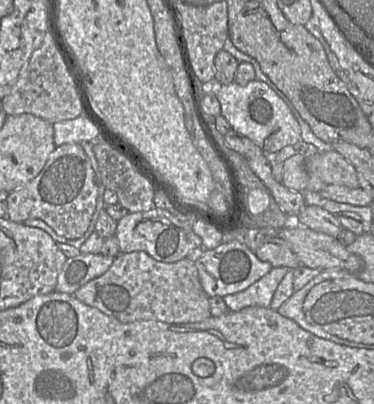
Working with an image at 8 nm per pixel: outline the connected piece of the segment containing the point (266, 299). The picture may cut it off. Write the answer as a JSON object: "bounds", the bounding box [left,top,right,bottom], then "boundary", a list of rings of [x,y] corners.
{"bounds":[223,267,287,311],"boundary":[[[273,267],[247,289],[223,297],[229,311],[239,311],[245,307],[270,307],[273,295],[286,273],[287,267]]]}

